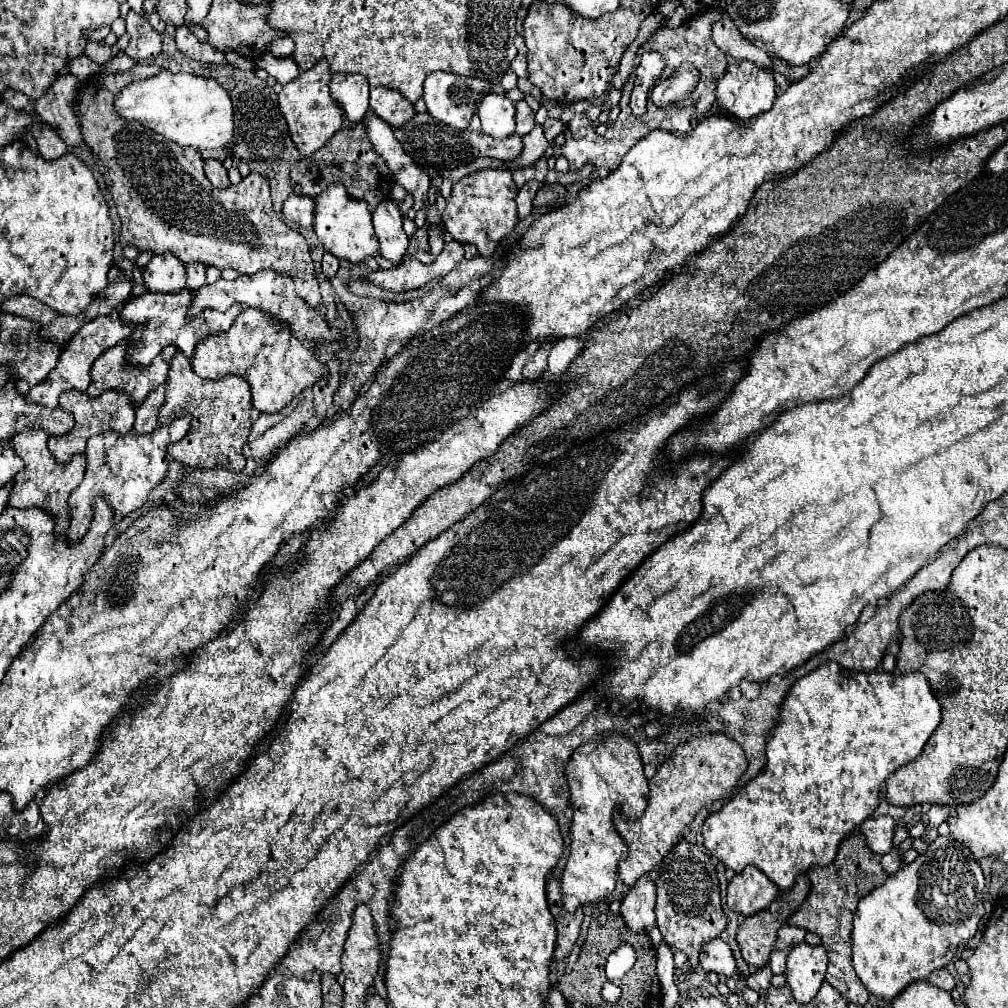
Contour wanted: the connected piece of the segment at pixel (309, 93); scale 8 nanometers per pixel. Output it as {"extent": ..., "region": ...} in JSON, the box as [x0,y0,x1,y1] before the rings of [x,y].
{"extent":[277,59,345,157],"region":[[[321,59],[313,69],[303,71],[295,81],[287,83],[277,95],[277,103],[287,121],[289,135],[303,157],[311,157],[315,151],[319,151],[341,129],[341,123],[345,121],[343,111],[339,109],[339,105],[333,103],[329,95],[329,81],[329,65]]]}

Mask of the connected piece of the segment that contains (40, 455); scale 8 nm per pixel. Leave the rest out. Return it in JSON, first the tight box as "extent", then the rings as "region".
{"extent":[7,429,85,535],"region":[[[23,429],[21,433],[17,433],[17,437],[11,439],[11,447],[23,459],[25,469],[19,471],[19,475],[15,477],[7,505],[15,509],[25,509],[25,507],[43,509],[55,521],[55,535],[63,535],[69,527],[67,499],[69,499],[69,493],[83,481],[85,455],[77,455],[71,459],[71,463],[59,465],[47,449],[47,437],[49,435],[43,433],[41,429]]]}

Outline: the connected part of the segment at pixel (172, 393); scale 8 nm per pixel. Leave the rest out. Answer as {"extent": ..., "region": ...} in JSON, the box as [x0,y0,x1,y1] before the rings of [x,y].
{"extent":[157,353,253,473],"region":[[[175,353],[165,387],[165,401],[157,415],[157,427],[165,427],[175,419],[191,415],[187,435],[169,447],[169,455],[191,469],[223,467],[227,471],[241,473],[245,467],[243,445],[247,443],[247,435],[253,425],[251,409],[251,393],[245,379],[225,375],[219,381],[201,381],[201,377],[197,377],[191,369],[191,359],[187,359],[183,353]]]}

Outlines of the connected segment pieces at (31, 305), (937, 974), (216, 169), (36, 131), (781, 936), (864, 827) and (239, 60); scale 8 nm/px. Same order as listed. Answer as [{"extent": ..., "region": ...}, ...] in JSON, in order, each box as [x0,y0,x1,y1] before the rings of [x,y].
[{"extent":[3,295,59,327],"region":[[[25,295],[7,299],[7,301],[3,303],[3,311],[5,311],[5,313],[13,313],[13,315],[17,313],[19,317],[37,321],[37,323],[41,323],[43,327],[45,327],[45,325],[51,325],[51,323],[53,323],[53,317],[59,315],[57,311],[45,307],[41,301],[37,301],[37,299],[33,299],[33,297],[25,297]]]},{"extent":[929,969,955,991],"region":[[[937,969],[937,971],[933,971],[933,973],[929,975],[929,981],[931,981],[933,985],[945,989],[945,991],[953,991],[953,987],[955,987],[955,979],[951,977],[951,973],[949,973],[947,969]]]},{"extent":[205,159,229,189],"region":[[[205,159],[205,175],[211,181],[213,187],[217,189],[225,189],[229,187],[229,177],[227,177],[227,169],[215,161],[215,159]]]},{"extent":[31,123,67,161],"region":[[[39,123],[31,129],[35,141],[37,141],[37,147],[39,147],[39,153],[41,157],[53,161],[57,157],[63,157],[67,153],[67,145],[57,137],[57,133],[53,133],[53,129],[47,129],[45,123]]]},{"extent":[769,925,805,975],"region":[[[783,925],[779,931],[777,931],[777,941],[775,941],[775,949],[771,953],[771,961],[769,961],[769,967],[775,975],[781,975],[785,973],[785,961],[787,961],[787,955],[789,951],[797,945],[797,943],[803,943],[805,941],[805,929],[799,929],[799,927],[791,927],[791,925]]]},{"extent":[859,815,895,855],"region":[[[889,815],[875,817],[875,819],[865,819],[863,823],[859,823],[859,831],[865,835],[867,847],[873,853],[879,853],[879,855],[891,851],[893,827],[895,827],[895,821]]]},{"extent":[225,51,255,69],"region":[[[233,51],[225,53],[225,59],[227,59],[233,67],[237,67],[237,69],[255,69],[255,61],[253,61],[253,59],[245,59],[245,57],[241,57],[241,55],[233,53]]]}]

